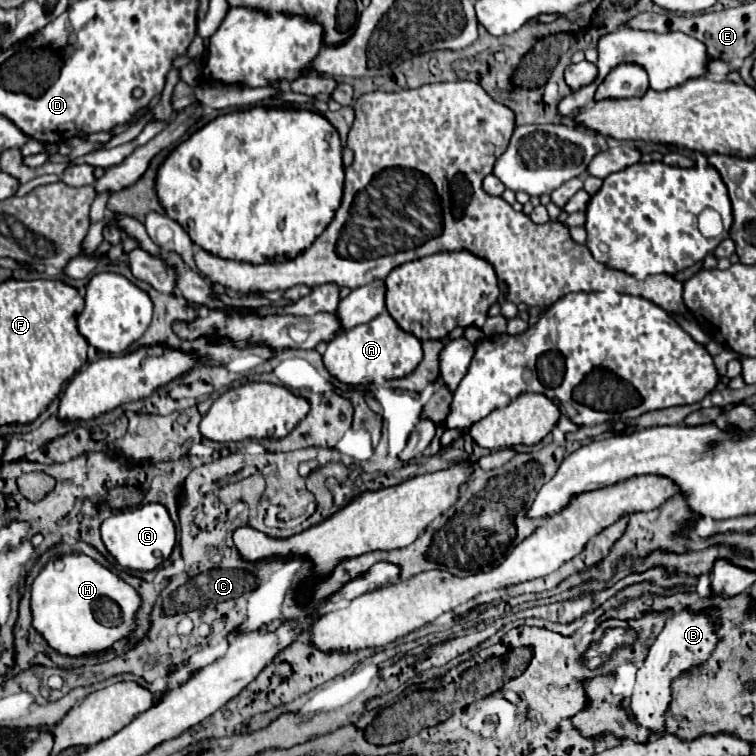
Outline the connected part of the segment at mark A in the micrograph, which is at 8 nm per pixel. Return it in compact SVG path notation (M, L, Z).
M384 312L366 324L346 330L344 334L340 334L340 338L334 338L326 346L322 358L328 372L334 378L338 378L344 384L358 386L358 384L368 384L368 382L384 382L390 378L402 378L410 374L422 360L422 346L414 334L408 334L406 330L402 330L396 324L396 320L388 312Z

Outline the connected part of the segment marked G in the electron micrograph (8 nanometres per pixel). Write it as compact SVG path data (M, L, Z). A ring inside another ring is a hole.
M144 504L136 508L126 508L102 522L102 540L108 552L118 560L120 566L130 570L156 570L164 560L170 558L176 546L176 528L168 510L160 504Z

